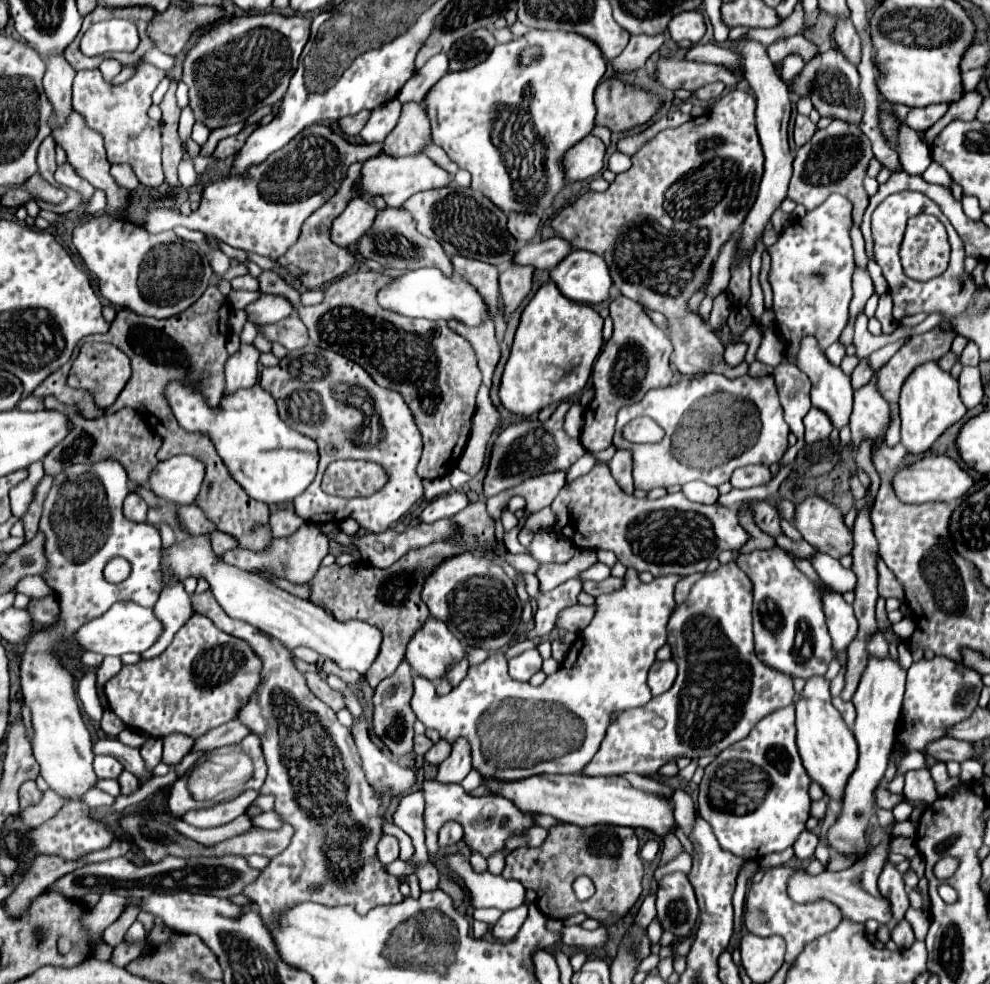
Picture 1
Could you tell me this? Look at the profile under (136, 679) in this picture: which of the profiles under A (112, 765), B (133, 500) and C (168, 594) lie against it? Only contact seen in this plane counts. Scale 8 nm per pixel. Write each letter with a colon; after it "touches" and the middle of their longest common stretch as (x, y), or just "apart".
A: apart
B: apart
C: touches (171, 641)

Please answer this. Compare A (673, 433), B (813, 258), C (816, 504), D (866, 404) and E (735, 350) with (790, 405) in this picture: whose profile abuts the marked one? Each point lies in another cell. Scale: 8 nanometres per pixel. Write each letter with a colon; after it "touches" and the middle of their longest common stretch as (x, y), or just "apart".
A: touches (780, 403)
B: touches (789, 361)
C: apart
D: apart
E: apart

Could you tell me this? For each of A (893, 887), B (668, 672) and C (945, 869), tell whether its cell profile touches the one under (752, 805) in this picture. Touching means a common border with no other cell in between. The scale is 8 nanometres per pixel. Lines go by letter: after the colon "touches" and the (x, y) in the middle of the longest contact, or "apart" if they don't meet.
A: apart
B: apart
C: apart

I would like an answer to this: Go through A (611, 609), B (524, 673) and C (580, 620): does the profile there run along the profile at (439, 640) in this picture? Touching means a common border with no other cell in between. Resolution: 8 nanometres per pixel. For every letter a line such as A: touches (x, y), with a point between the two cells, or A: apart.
A: touches (423, 677)
B: apart
C: apart

